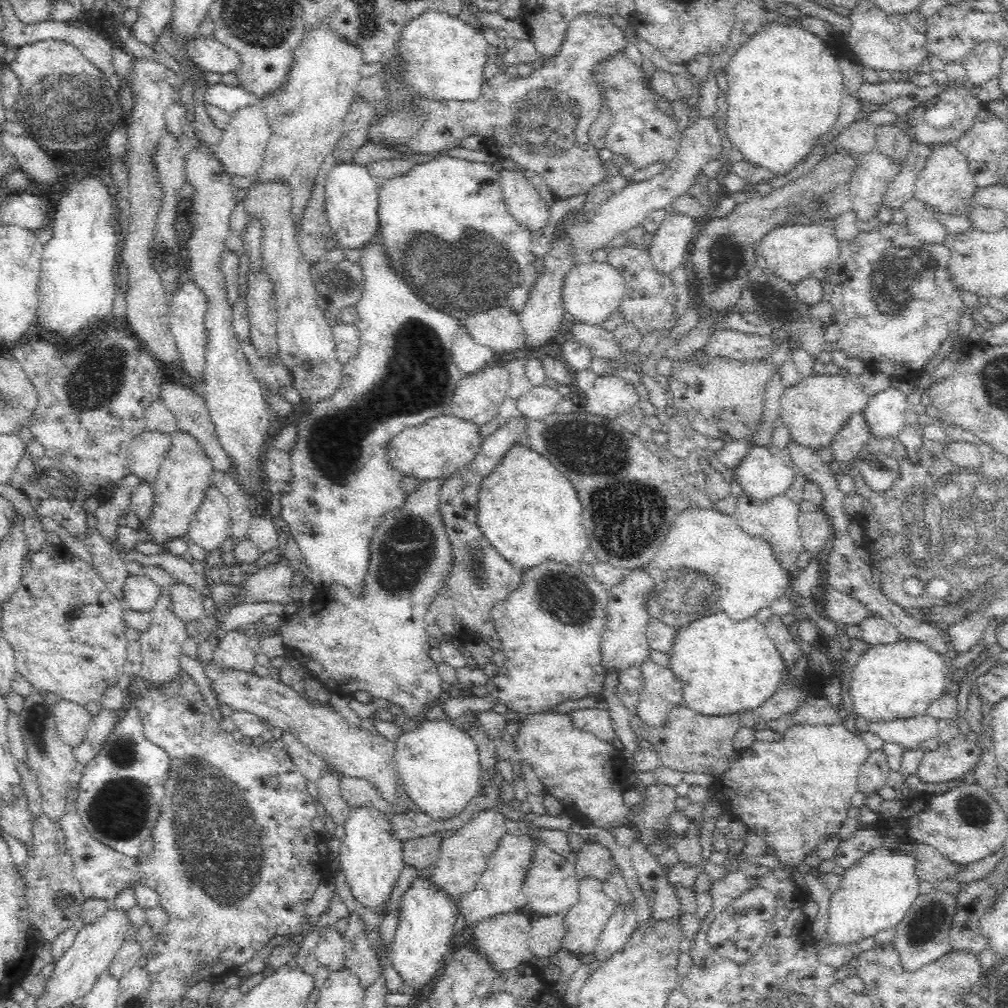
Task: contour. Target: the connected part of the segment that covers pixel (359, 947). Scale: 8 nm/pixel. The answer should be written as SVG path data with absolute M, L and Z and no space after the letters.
M354 910L348 914L348 924L343 937L345 941L345 966L350 968L361 984L368 988L383 972L381 962L371 949L366 925Z

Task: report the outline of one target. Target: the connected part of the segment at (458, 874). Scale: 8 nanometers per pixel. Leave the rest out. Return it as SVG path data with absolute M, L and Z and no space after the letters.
M488 809L479 812L462 828L455 831L451 837L442 841L440 856L431 866L431 877L440 888L450 893L454 900L460 893L469 891L482 876L486 863L498 850L504 836L508 836L510 833L506 829L506 822L508 822L508 818L505 814Z

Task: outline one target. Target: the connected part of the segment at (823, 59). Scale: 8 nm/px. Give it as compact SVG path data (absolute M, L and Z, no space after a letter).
M772 23L765 28L761 28L758 32L752 35L750 40L748 40L741 48L738 48L734 57L725 66L724 70L726 72L728 84L726 93L728 111L725 115L726 136L731 142L731 148L736 150L736 152L742 156L742 161L769 172L771 176L786 176L786 174L790 174L790 172L792 172L798 164L802 163L806 156L812 152L812 148L814 148L814 144L816 145L816 142L818 142L818 138L831 131L833 125L836 124L840 116L840 106L842 104L844 91L839 62L825 45L825 42L820 40L816 35L800 27L800 25L780 25L778 23Z

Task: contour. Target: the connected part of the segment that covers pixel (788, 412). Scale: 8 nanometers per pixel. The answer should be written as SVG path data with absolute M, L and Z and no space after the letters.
M820 372L801 379L797 386L786 389L781 394L780 413L794 440L819 449L831 444L851 416L863 412L870 397L857 378Z

